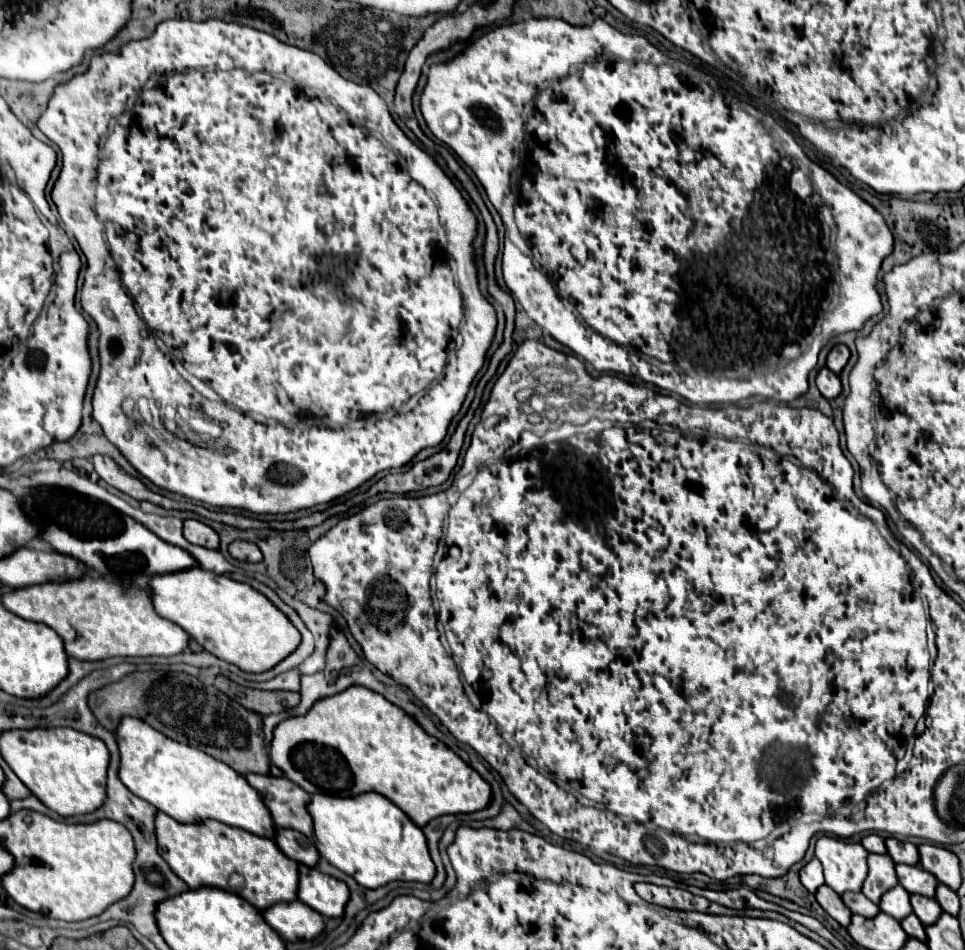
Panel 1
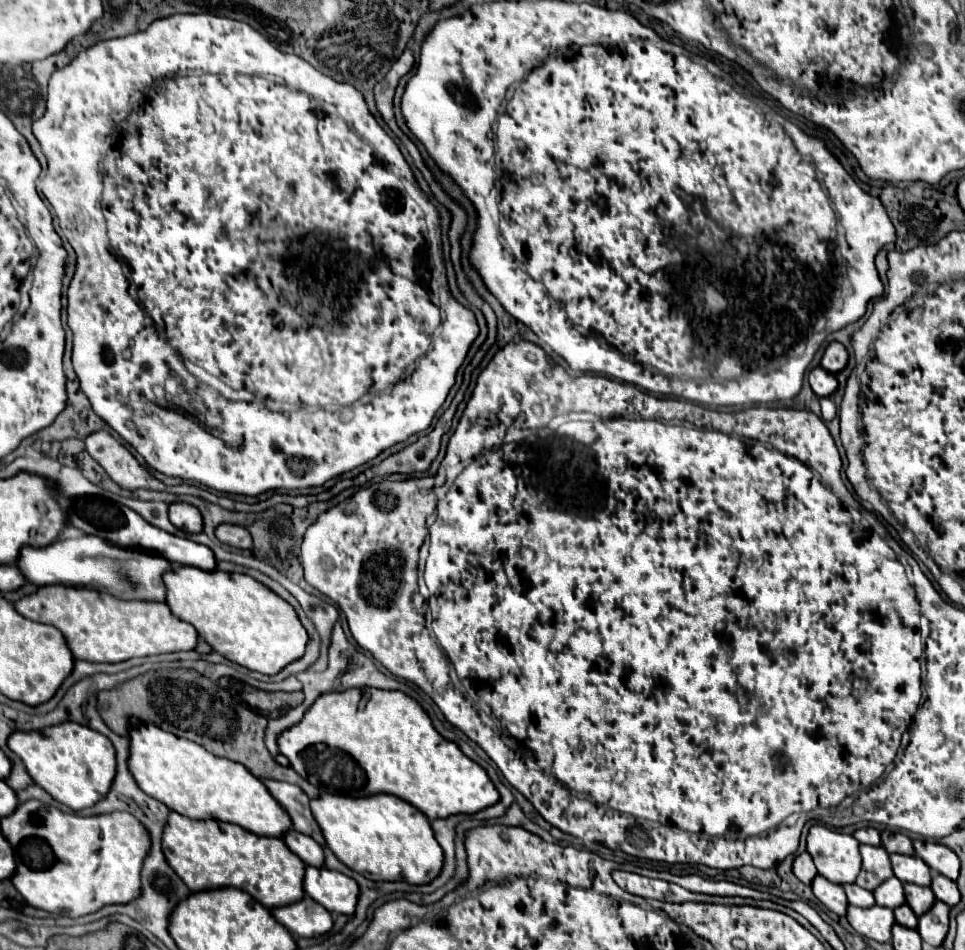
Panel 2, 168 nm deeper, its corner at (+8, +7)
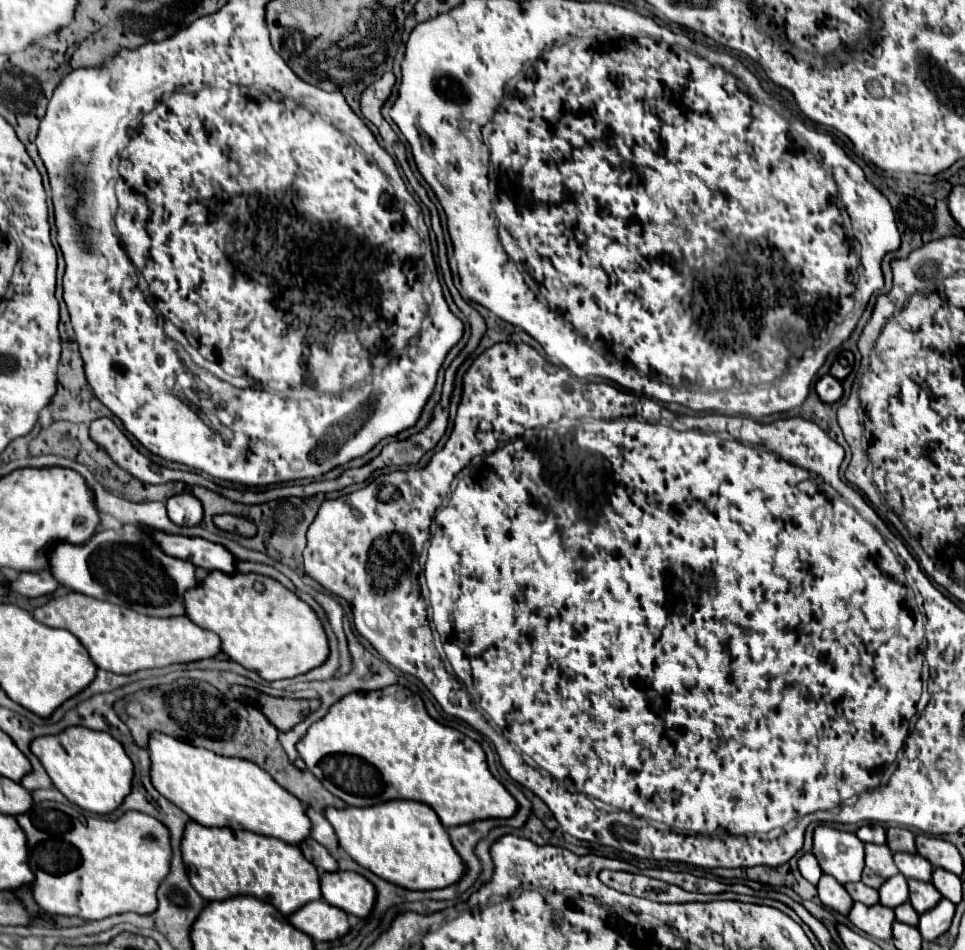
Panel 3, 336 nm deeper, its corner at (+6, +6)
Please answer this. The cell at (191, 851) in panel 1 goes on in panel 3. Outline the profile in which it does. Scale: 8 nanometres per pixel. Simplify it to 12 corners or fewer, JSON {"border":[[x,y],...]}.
{"border":[[189,821],[205,901],[253,895],[285,917],[321,899],[297,845]]}

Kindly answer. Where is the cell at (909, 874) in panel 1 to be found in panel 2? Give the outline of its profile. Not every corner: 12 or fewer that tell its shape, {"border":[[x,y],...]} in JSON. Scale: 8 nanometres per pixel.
{"border":[[891,854],[901,882],[929,886],[929,866],[919,856]]}

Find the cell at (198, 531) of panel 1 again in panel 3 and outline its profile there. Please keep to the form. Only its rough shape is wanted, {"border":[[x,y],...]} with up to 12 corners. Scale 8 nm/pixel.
{"border":[[175,495],[167,513],[175,525],[199,525],[201,501],[193,495]]}

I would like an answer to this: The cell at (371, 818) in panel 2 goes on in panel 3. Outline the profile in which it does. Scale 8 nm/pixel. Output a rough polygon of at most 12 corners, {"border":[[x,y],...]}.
{"border":[[393,799],[327,807],[339,847],[389,883],[429,891],[465,865],[437,813]]}

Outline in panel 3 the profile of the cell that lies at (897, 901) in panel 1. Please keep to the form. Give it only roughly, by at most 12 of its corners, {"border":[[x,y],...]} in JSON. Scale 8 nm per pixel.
{"border":[[899,873],[879,887],[879,903],[895,909],[909,899],[907,879]]}

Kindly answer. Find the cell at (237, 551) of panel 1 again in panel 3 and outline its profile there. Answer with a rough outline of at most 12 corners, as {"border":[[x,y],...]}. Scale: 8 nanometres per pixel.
{"border":[[233,515],[213,517],[221,531],[253,537],[257,527]]}

